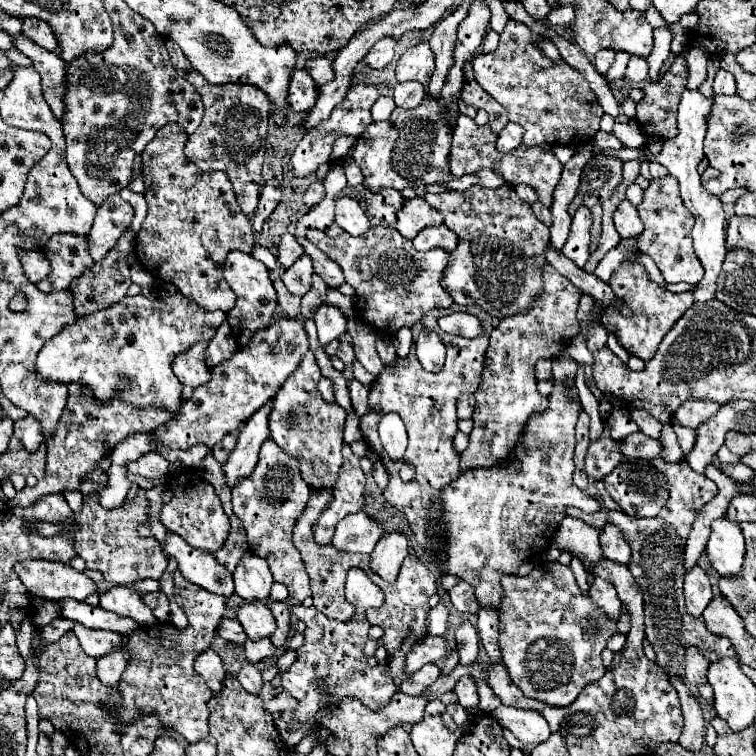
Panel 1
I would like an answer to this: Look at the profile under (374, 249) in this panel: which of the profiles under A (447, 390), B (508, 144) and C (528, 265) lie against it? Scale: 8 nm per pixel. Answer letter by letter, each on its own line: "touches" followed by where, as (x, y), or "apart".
A: touches (429, 311)
B: apart
C: touches (442, 285)

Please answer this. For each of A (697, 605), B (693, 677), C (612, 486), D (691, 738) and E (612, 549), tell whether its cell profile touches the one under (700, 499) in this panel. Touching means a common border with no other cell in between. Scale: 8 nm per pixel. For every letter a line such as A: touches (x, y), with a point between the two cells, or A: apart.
A: touches (684, 600)
B: touches (699, 650)
C: touches (667, 488)
D: touches (676, 674)
E: touches (629, 547)

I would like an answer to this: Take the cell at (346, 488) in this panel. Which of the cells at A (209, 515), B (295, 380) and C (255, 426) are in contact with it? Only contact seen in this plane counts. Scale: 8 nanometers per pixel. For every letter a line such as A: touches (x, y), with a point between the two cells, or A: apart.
A: apart
B: touches (339, 467)
C: apart

